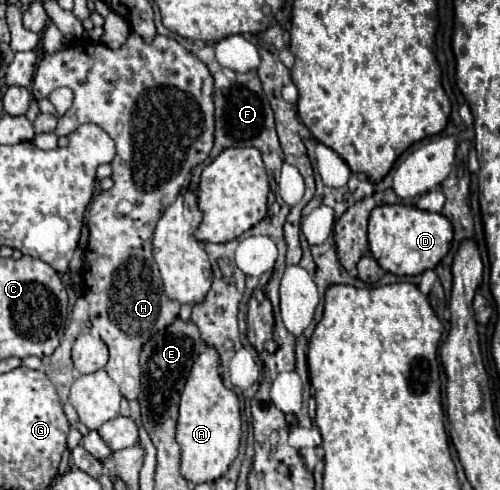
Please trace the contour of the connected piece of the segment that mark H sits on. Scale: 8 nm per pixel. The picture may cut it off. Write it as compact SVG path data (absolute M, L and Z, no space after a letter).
M131 32L127 42L119 50L109 50L101 42L81 40L77 44L65 46L53 56L43 56L35 78L33 96L36 100L47 98L58 88L67 86L73 90L73 106L57 120L55 134L67 136L85 122L103 128L117 146L113 166L113 188L101 192L89 210L89 254L85 254L85 264L81 268L83 276L83 298L89 302L89 320L93 328L99 330L101 340L109 348L109 362L105 366L107 374L119 384L127 400L139 394L139 352L147 338L171 324L179 306L177 300L169 300L161 288L161 276L151 254L151 236L157 220L165 208L177 198L177 194L189 184L191 170L205 162L213 148L213 78L203 62L199 62L191 52L187 52L179 42L169 36L157 34L151 42L141 40L137 32Z

